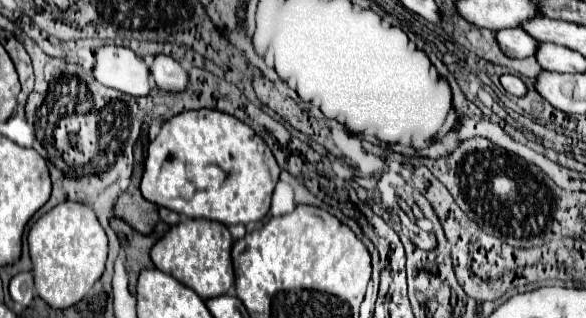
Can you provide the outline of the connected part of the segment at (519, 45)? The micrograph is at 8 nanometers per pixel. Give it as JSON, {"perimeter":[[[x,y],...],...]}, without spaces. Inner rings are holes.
{"perimeter":[[[521,27],[497,31],[497,43],[501,51],[505,51],[505,55],[509,57],[529,57],[535,55],[539,47],[539,41],[531,37],[527,31],[523,31]]]}

